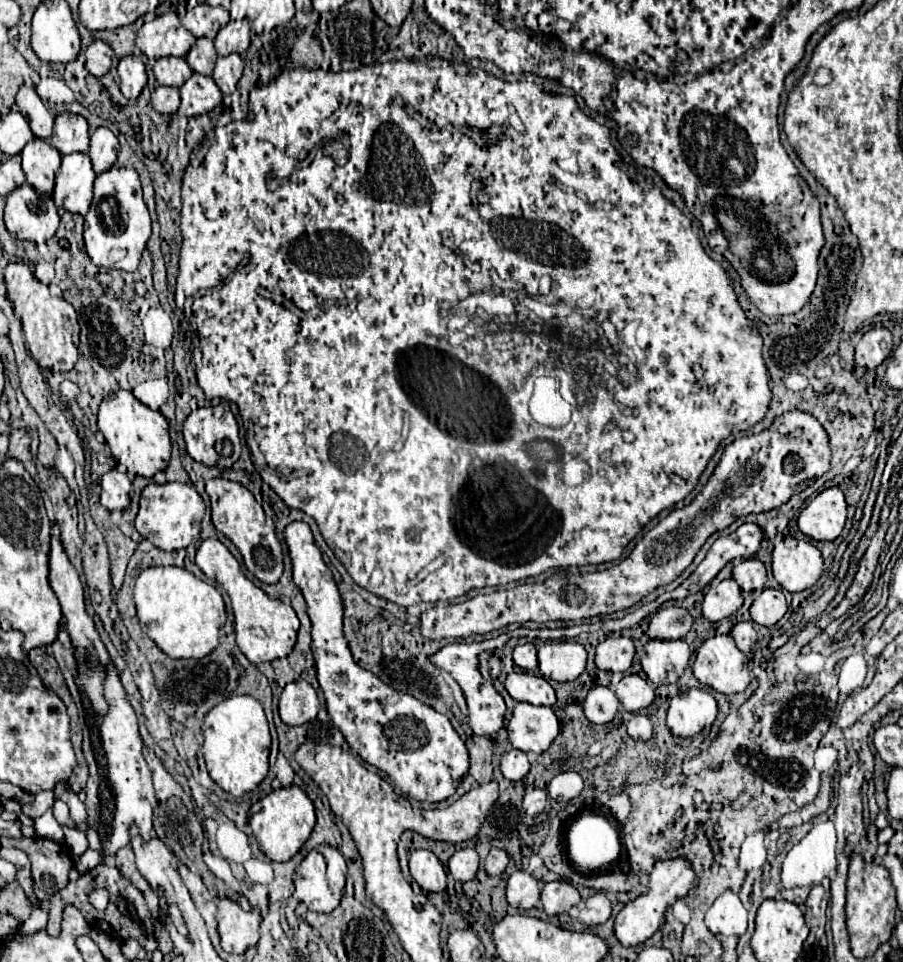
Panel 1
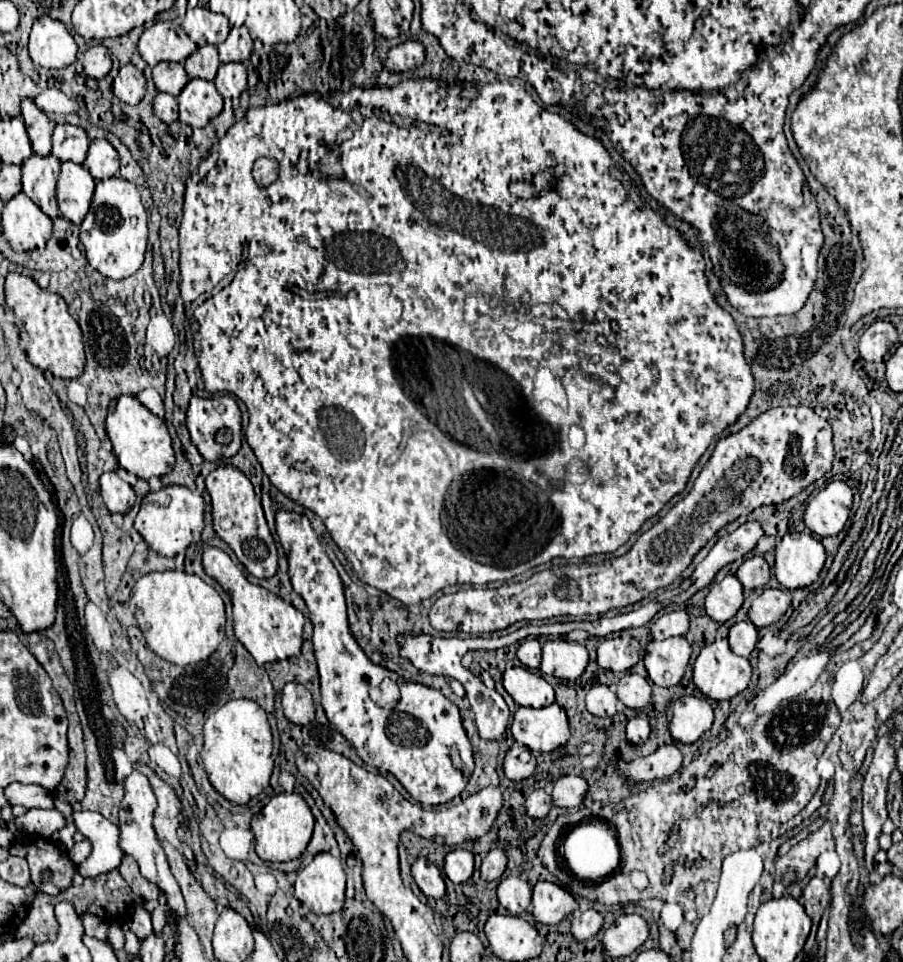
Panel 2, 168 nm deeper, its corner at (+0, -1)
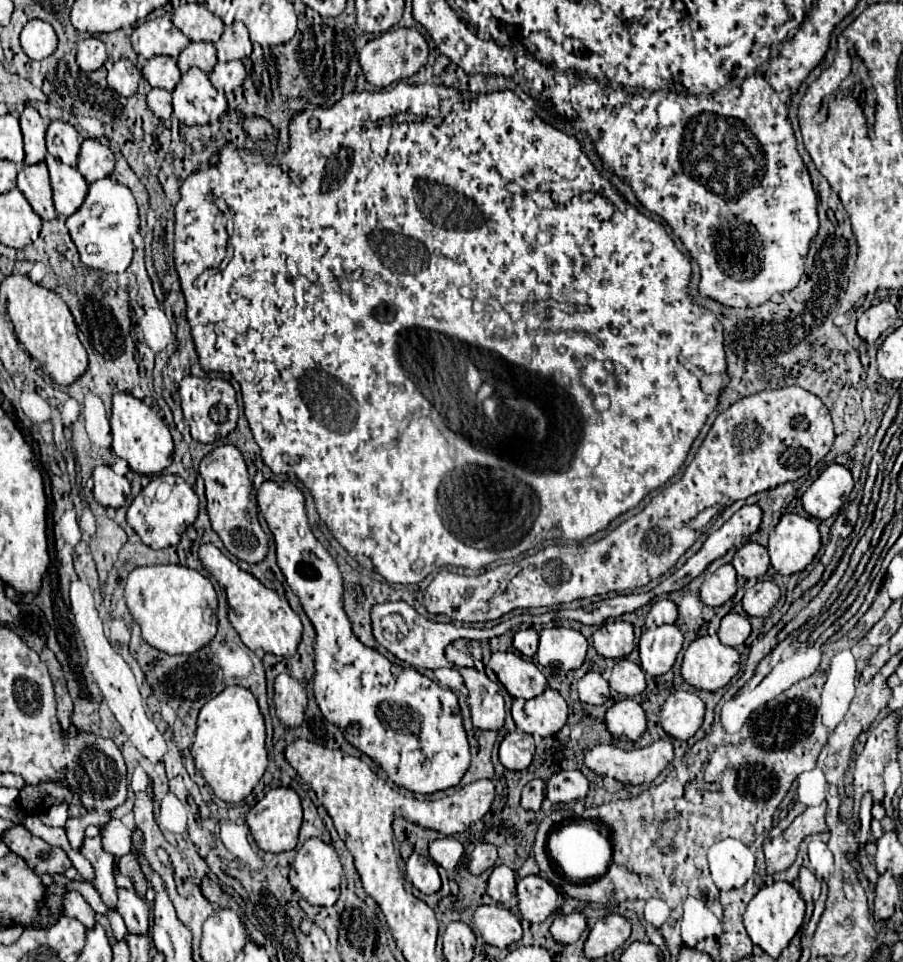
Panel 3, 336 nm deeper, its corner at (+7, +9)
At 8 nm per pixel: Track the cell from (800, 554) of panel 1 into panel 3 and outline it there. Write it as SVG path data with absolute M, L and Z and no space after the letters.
M786 513L770 533L772 567L782 575L800 573L812 563L820 545L820 531L812 519Z

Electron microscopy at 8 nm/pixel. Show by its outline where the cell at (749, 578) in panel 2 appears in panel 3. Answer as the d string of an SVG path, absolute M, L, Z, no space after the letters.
M746 543L742 549L736 551L732 565L740 577L758 579L768 571L770 557L768 557L766 547L758 545L758 543Z

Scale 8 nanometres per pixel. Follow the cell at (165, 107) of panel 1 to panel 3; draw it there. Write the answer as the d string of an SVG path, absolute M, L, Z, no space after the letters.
M152 89L148 93L148 107L160 119L170 119L172 115L172 93L166 89Z

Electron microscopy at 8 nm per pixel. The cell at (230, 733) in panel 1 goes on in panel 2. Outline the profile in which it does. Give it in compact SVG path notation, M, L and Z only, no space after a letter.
M233 699L215 711L203 727L203 765L211 785L231 803L245 805L267 785L273 771L271 729L265 711L251 699Z

